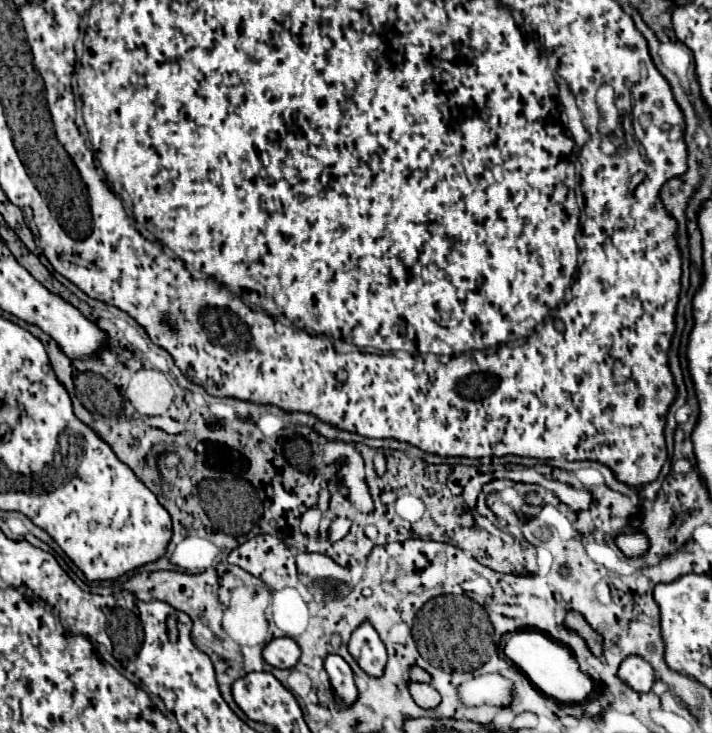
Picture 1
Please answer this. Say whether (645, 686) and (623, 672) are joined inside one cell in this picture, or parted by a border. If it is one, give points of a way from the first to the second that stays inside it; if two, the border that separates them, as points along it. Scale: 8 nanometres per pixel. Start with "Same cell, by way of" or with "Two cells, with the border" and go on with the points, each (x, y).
Same cell, by way of (639, 673)

